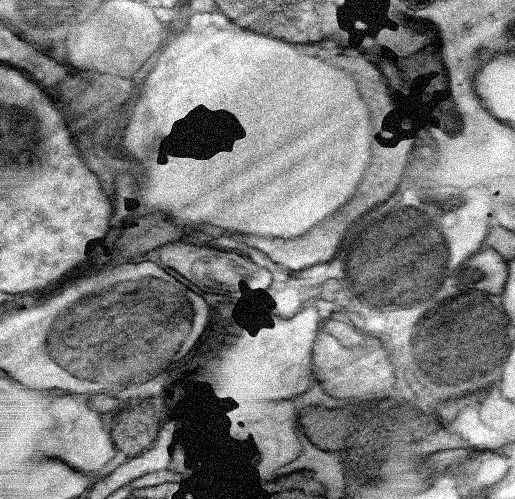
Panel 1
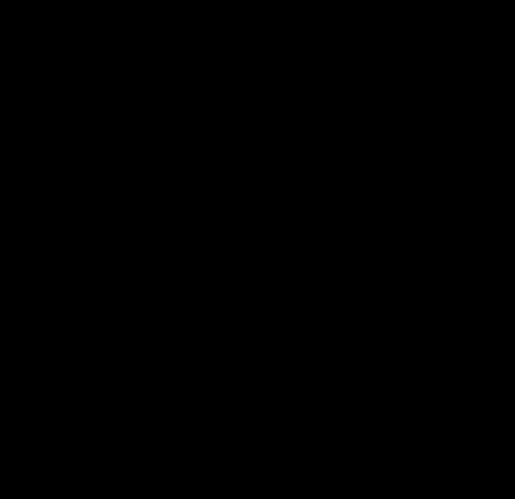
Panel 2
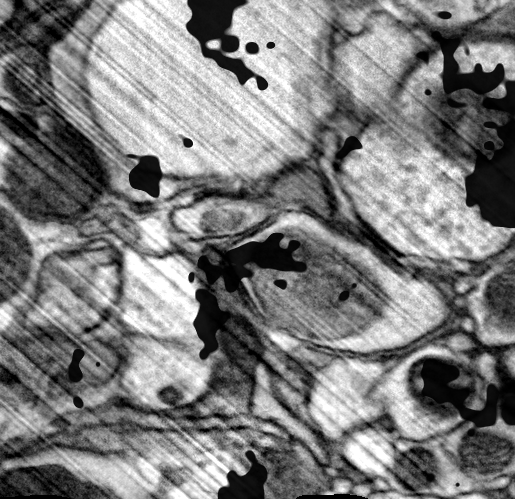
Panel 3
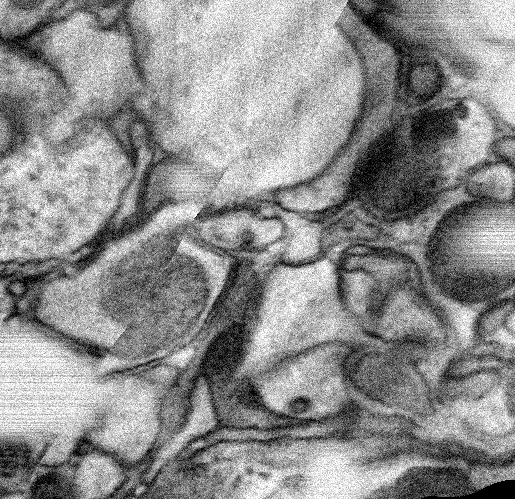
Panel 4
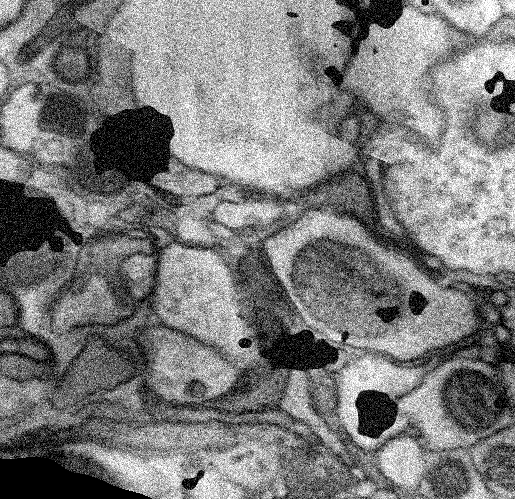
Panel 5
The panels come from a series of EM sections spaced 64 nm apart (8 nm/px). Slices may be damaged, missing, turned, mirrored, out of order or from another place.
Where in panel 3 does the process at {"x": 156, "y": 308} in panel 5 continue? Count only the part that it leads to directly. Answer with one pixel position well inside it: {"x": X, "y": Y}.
{"x": 162, "y": 298}

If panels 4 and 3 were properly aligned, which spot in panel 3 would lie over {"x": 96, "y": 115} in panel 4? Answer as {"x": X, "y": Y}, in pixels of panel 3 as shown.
{"x": 371, "y": 120}

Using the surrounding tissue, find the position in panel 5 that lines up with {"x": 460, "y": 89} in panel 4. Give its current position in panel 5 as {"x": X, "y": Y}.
{"x": 36, "y": 73}

